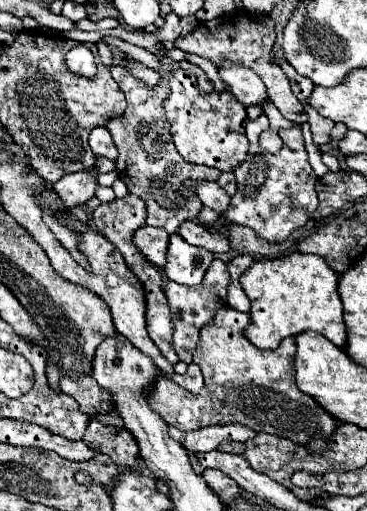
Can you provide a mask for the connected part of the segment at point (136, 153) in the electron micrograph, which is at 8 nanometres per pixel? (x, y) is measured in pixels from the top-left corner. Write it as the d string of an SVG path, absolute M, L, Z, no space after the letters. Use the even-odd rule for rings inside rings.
M163 57L163 63L159 67L161 83L157 89L149 89L143 83L139 83L139 79L131 77L131 73L123 67L123 63L113 65L111 73L127 97L127 111L123 117L107 123L107 129L109 129L109 133L115 141L115 147L119 151L119 157L115 161L117 171L119 171L119 179L127 185L129 193L133 193L145 201L147 225L161 227L167 233L175 233L183 221L197 219L199 211L203 209L203 203L199 201L199 197L193 191L187 191L183 187L183 181L187 181L187 179L217 181L221 175L221 171L215 171L211 167L193 165L193 163L183 161L181 155L175 151L175 145L171 139L169 119L165 117L165 111L163 111L163 101L165 101L165 97L169 97L169 75L173 73L173 67L175 69L182 68L195 75L199 90L202 93L213 91L213 83L209 81L209 77L197 65L188 61L175 63L175 61Z

